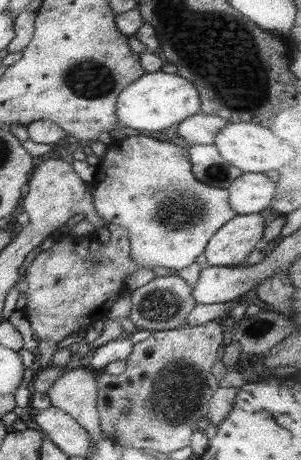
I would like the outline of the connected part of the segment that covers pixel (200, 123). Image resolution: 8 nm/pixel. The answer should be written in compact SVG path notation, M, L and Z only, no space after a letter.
M196 113L176 126L176 133L190 145L212 145L218 131L226 124L226 120L218 116L206 116Z

